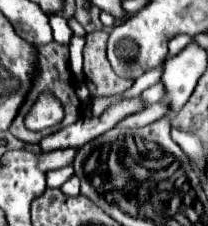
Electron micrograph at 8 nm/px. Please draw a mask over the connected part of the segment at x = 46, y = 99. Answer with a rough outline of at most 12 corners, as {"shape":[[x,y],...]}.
{"shape":[[43,94],[25,118],[29,130],[63,120],[57,98]]}

